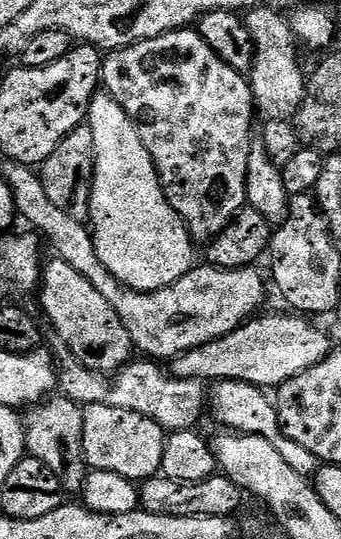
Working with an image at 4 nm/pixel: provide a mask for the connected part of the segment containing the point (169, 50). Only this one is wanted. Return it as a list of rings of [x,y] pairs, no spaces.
[[[185,28],[111,51],[102,62],[102,86],[136,123],[142,144],[146,144],[160,174],[166,200],[188,225],[189,234],[197,243],[211,243],[247,203],[247,160],[254,137],[249,79],[228,67],[195,29]]]

